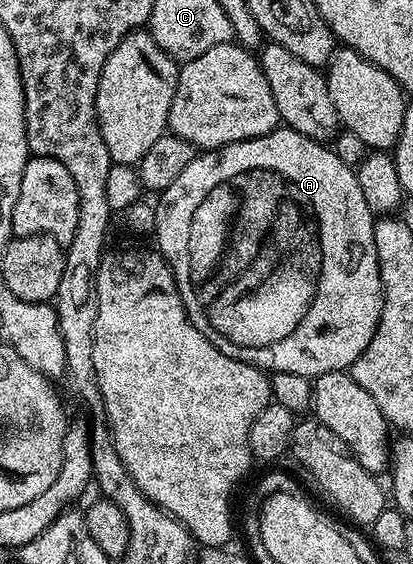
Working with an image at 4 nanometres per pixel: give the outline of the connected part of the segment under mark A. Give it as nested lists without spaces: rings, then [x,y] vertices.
[[[278,127],[262,137],[250,137],[225,145],[222,149],[202,152],[194,161],[187,163],[187,167],[183,167],[179,179],[175,179],[171,187],[161,192],[158,201],[161,202],[155,205],[156,248],[173,272],[181,302],[189,312],[191,323],[210,343],[219,347],[223,355],[245,361],[248,365],[256,365],[262,371],[291,371],[310,379],[322,377],[325,373],[348,370],[355,359],[363,355],[367,343],[371,343],[375,335],[381,314],[381,280],[373,238],[375,214],[363,199],[354,166],[343,163],[343,159],[339,159],[339,155],[335,155],[328,144],[311,139],[294,129]]]

